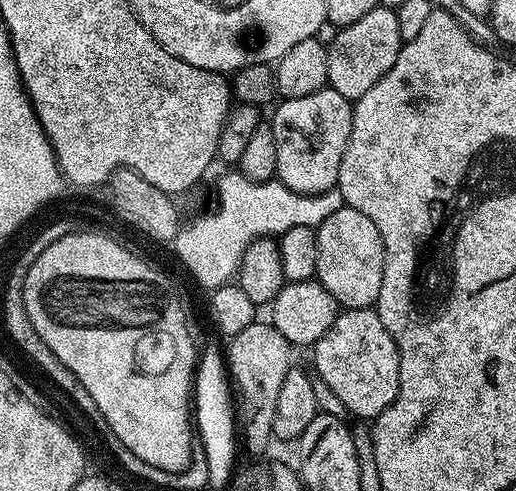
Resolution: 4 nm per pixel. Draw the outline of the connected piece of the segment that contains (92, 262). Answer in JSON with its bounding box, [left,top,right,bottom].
[22,232,196,474]

